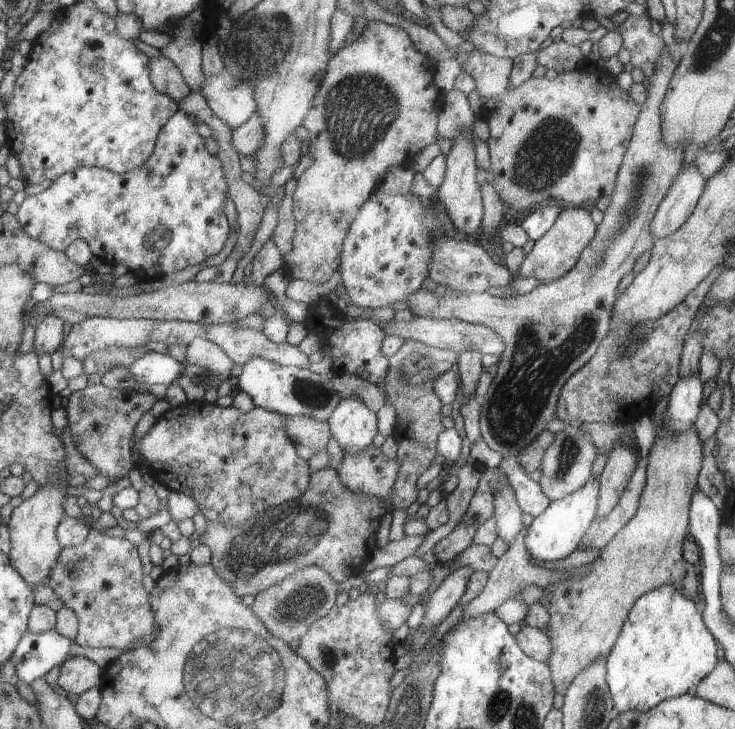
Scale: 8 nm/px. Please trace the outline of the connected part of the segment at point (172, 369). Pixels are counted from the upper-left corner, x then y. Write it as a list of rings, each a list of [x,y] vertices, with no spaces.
[[[151,351],[136,360],[129,370],[138,384],[147,388],[162,384],[168,388],[180,379],[184,373],[185,365],[168,354],[158,354]]]

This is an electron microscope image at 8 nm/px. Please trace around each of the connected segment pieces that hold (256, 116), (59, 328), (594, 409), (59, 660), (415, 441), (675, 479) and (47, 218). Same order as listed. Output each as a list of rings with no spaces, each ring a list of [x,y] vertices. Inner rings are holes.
[[[257,109],[243,126],[232,129],[232,144],[240,156],[254,156],[264,140],[264,124]]]
[[[56,314],[46,316],[42,322],[38,322],[35,327],[34,351],[36,355],[49,354],[56,352],[62,347],[64,334],[67,325],[62,318]]]
[[[718,273],[708,274],[703,283],[679,307],[672,308],[671,312],[668,312],[662,318],[658,318],[658,320],[654,320],[654,322],[640,322],[640,324],[634,324],[634,326],[624,324],[624,322],[617,324],[616,328],[608,332],[608,336],[604,338],[591,361],[580,368],[564,384],[563,390],[560,392],[559,406],[556,408],[556,417],[568,425],[580,427],[582,424],[588,424],[588,422],[629,423],[644,415],[650,416],[654,413],[657,403],[670,396],[675,385],[681,379],[679,374],[680,364],[682,363],[682,340],[690,331],[695,314],[704,303],[708,290],[710,290],[710,286],[714,284],[716,278],[718,278]]]
[[[28,629],[11,657],[18,680],[30,685],[43,678],[55,666],[67,663],[71,648],[72,640],[55,630],[32,633]]]
[[[406,340],[404,346],[390,358],[390,371],[387,376],[377,384],[386,393],[386,405],[394,408],[397,417],[393,438],[399,441],[395,459],[399,464],[399,479],[391,493],[393,510],[406,510],[417,502],[419,491],[416,489],[416,483],[436,458],[436,442],[445,429],[441,422],[443,403],[435,394],[433,377],[451,371],[458,358],[459,354],[454,350],[444,350],[414,340]]]
[[[694,424],[684,432],[682,430],[676,432],[672,428],[668,430],[668,426],[660,427],[648,456],[647,478],[636,515],[606,544],[600,552],[600,557],[590,564],[590,572],[584,578],[574,578],[574,580],[568,578],[543,588],[546,592],[546,600],[550,602],[547,609],[550,620],[541,630],[544,630],[546,636],[550,636],[552,642],[552,654],[546,660],[546,664],[552,670],[556,693],[566,695],[568,686],[580,672],[584,671],[584,668],[598,658],[608,659],[623,628],[624,620],[631,615],[632,606],[640,596],[667,585],[680,589],[687,598],[696,602],[700,592],[698,576],[694,572],[694,566],[683,557],[683,548],[690,529],[688,527],[690,498],[696,490],[696,478],[700,466],[702,466],[702,442],[700,442],[700,434],[694,430]]]
[[[178,110],[176,115],[172,116],[172,119],[168,120],[167,124],[164,124],[163,131],[159,133],[159,140],[151,159],[147,163],[142,164],[142,166],[134,168],[130,173],[120,174],[97,167],[81,167],[76,171],[66,172],[64,175],[56,178],[52,186],[44,190],[42,194],[26,197],[24,202],[18,206],[16,214],[20,224],[23,225],[24,232],[28,236],[34,237],[35,240],[40,240],[43,244],[58,250],[58,252],[63,252],[66,248],[71,247],[76,240],[84,240],[88,244],[92,255],[96,256],[101,262],[110,266],[124,263],[128,267],[129,272],[132,272],[141,282],[154,281],[165,277],[166,274],[172,274],[172,268],[174,270],[182,270],[182,268],[186,269],[186,266],[192,266],[192,264],[200,265],[200,262],[204,262],[212,254],[218,254],[224,248],[224,244],[228,240],[228,234],[230,234],[230,226],[228,226],[228,220],[226,220],[226,214],[224,214],[224,200],[226,200],[226,192],[228,192],[228,188],[231,188],[231,185],[228,184],[227,176],[224,176],[225,169],[220,158],[218,156],[210,156],[204,150],[202,138],[200,138],[201,135],[199,134],[198,121],[192,115]]]

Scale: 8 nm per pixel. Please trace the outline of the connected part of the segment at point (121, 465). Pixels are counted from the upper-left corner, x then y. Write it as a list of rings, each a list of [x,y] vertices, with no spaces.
[[[98,384],[73,392],[69,400],[68,428],[82,457],[98,475],[107,477],[112,484],[128,476],[134,468],[133,446],[130,444],[134,444],[135,427],[156,404],[157,397],[147,388],[146,391],[113,390]]]

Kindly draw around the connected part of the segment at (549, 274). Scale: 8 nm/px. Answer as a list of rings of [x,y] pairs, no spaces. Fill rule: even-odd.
[[[564,208],[552,228],[536,241],[532,250],[530,250],[530,254],[522,260],[520,276],[522,278],[525,276],[536,278],[536,280],[545,284],[558,280],[579,263],[579,257],[582,255],[584,248],[587,248],[588,244],[591,244],[591,241],[595,239],[594,232],[597,232],[596,224],[592,222],[592,218],[586,210]]]

